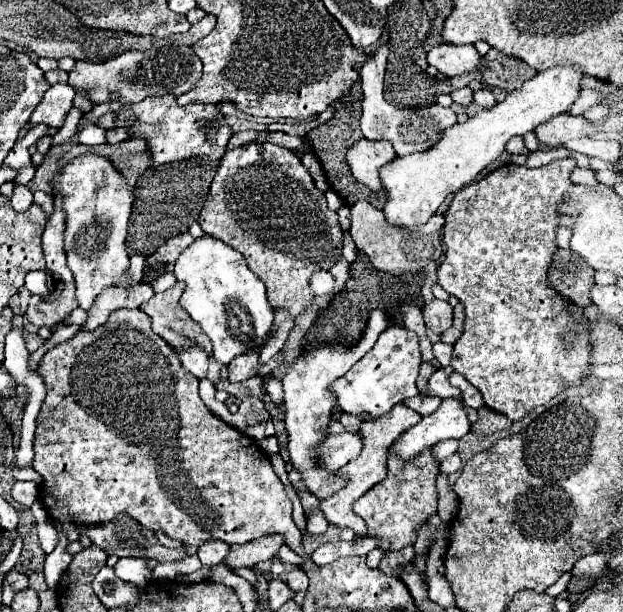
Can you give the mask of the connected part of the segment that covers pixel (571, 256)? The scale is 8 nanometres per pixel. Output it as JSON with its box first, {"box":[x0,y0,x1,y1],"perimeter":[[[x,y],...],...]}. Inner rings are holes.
{"box":[548,249,594,307],"perimeter":[[[558,249],[548,269],[548,283],[560,295],[586,307],[590,303],[590,289],[594,287],[594,269],[572,249]]]}

